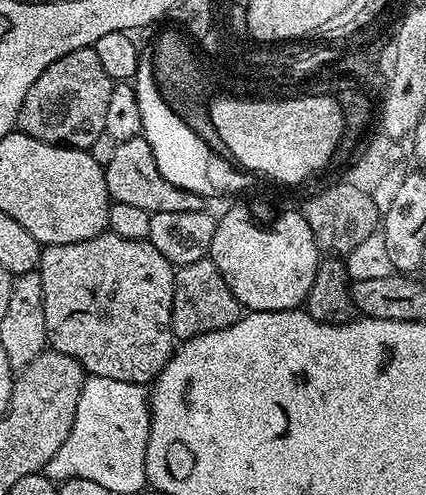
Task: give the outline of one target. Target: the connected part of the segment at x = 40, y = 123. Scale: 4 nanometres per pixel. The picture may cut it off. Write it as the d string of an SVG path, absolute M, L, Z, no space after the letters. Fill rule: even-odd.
M93 47L88 49L77 49L52 63L28 87L28 95L24 95L24 103L18 112L17 132L26 133L32 139L43 141L49 145L65 145L72 149L90 150L92 143L100 139L100 135L106 132L104 119L106 118L108 108L108 98L112 96L115 81L104 71L100 59L96 59L96 51Z

